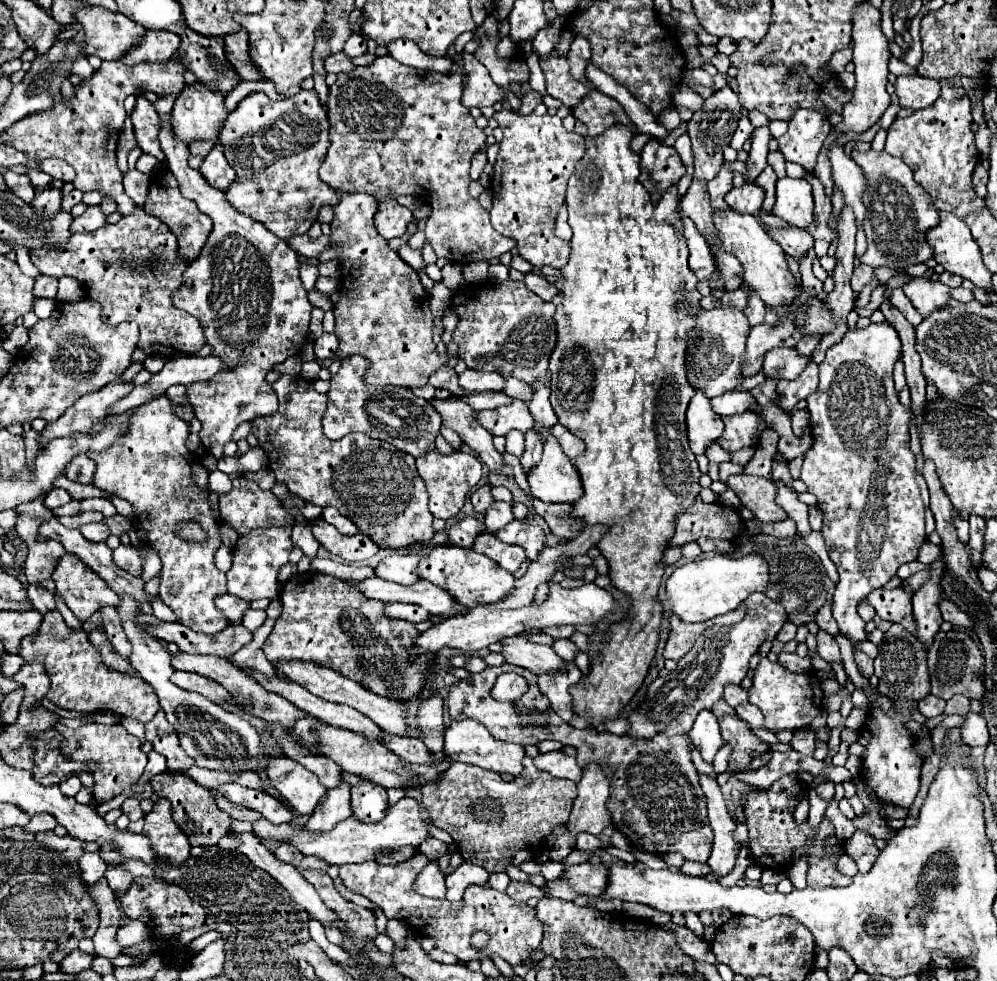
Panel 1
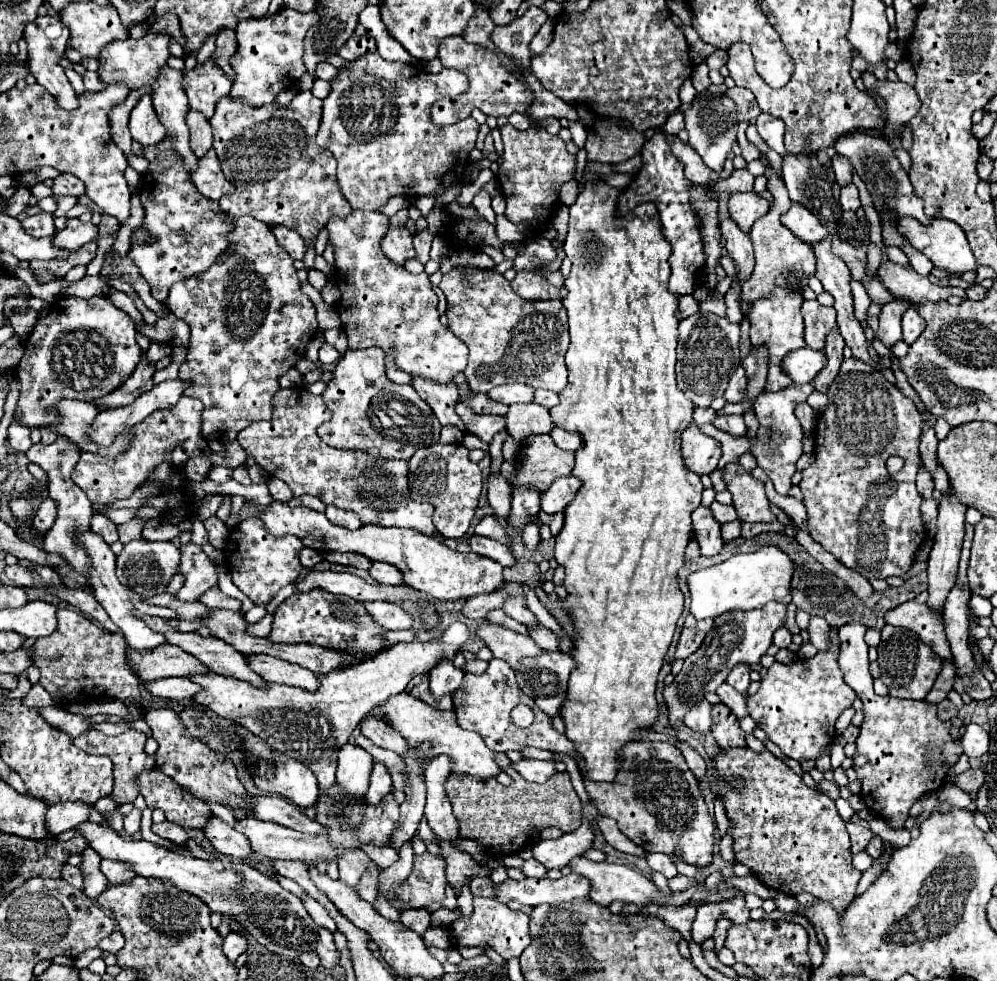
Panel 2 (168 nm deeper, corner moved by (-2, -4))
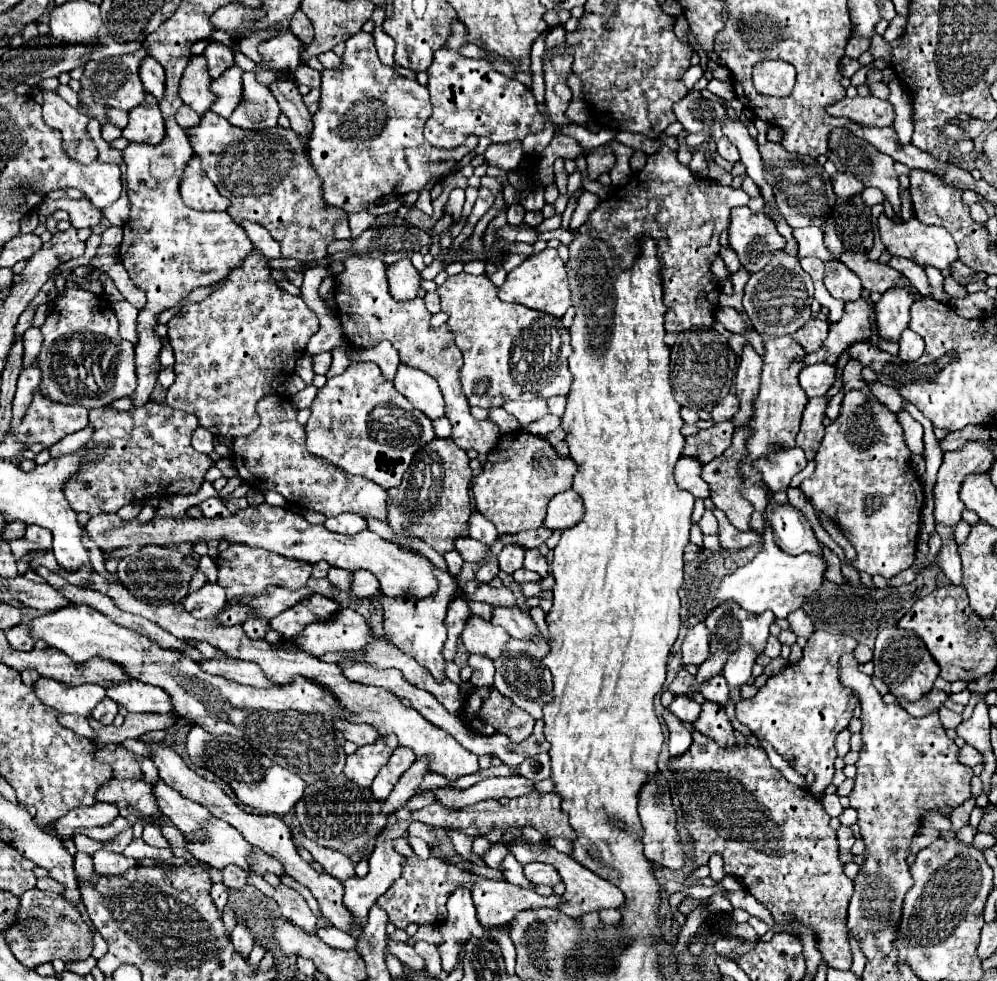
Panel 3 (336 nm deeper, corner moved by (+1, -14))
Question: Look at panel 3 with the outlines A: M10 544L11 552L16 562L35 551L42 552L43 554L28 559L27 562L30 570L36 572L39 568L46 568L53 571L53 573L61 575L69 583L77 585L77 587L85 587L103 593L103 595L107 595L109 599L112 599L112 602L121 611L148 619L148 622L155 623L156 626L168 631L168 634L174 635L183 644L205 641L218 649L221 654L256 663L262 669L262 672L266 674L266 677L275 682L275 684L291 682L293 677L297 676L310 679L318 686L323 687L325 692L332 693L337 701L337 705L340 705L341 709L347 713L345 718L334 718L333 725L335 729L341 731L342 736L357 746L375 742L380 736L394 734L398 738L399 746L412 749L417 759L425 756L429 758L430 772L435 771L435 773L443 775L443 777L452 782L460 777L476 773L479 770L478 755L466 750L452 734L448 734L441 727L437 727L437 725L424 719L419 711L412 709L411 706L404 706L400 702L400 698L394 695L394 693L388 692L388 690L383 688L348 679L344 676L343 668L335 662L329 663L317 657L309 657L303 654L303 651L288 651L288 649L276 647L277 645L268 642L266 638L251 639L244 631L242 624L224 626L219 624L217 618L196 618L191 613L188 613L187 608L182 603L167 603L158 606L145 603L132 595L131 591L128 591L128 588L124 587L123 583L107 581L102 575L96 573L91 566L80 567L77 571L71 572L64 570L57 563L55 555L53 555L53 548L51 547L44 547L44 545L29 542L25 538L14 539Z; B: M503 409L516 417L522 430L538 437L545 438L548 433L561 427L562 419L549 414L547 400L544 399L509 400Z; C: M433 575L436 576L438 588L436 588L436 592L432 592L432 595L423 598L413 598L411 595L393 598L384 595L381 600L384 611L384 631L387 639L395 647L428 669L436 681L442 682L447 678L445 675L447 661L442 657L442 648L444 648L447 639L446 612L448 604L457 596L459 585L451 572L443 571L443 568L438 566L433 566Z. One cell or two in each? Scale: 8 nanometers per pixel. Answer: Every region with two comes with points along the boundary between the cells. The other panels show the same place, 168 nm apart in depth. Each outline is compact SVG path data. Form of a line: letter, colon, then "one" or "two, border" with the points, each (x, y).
A: two, border (345, 717), (356, 723), (370, 725), (381, 735)
B: two, border (549, 414), (535, 421), (521, 426)
C: one

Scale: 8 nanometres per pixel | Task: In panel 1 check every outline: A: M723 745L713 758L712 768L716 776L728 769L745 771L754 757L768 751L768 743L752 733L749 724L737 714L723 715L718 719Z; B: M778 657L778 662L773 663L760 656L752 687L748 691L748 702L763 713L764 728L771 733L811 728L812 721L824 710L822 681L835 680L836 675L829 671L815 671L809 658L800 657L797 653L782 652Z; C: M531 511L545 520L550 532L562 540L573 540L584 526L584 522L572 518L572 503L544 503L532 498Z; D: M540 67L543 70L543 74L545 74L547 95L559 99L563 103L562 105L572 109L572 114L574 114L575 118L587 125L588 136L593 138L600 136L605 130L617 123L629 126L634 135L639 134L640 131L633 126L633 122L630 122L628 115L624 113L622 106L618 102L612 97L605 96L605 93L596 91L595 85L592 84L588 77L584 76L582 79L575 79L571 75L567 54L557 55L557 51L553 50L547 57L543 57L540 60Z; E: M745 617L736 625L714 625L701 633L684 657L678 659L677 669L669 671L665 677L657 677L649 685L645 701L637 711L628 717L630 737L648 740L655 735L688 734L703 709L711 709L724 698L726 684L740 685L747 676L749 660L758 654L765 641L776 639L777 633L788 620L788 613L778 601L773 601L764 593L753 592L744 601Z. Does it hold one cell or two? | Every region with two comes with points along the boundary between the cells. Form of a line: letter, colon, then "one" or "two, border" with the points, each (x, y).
A: two, border (724, 744), (726, 743), (731, 749), (731, 754), (727, 761), (728, 767)
B: two, border (777, 662), (795, 672), (812, 669)
C: one
D: two, border (595, 90), (593, 89), (572, 110)
E: one

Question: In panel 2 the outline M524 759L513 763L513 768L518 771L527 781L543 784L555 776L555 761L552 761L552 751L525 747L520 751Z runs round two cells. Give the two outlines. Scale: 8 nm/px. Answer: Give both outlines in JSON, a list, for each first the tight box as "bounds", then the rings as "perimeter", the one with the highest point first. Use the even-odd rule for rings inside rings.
[{"bounds":[520,747,552,760],"perimeter":[[[525,747],[523,751],[520,751],[525,759],[539,759],[539,760],[552,760],[552,751],[537,748],[537,747]]]},{"bounds":[513,759,555,784],"perimeter":[[[522,759],[513,763],[513,768],[527,781],[543,784],[555,776],[555,761],[539,759]]]}]

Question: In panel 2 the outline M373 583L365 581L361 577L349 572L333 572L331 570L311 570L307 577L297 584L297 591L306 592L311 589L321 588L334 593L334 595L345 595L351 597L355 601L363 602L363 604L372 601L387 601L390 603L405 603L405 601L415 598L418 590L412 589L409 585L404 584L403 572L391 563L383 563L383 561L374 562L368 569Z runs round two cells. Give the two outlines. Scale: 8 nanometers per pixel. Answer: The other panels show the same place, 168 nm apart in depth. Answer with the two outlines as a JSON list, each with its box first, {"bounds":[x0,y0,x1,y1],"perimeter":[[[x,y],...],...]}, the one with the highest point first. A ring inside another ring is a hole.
[{"bounds":[368,561,404,585],"perimeter":[[[383,561],[374,562],[368,569],[374,581],[386,585],[404,584],[403,572],[391,563],[383,563]]]},{"bounds":[297,570,419,604],"perimeter":[[[311,570],[307,577],[297,584],[297,591],[306,592],[311,589],[326,589],[334,595],[345,595],[346,597],[351,597],[355,601],[363,602],[363,604],[372,601],[387,601],[390,603],[405,603],[405,601],[415,598],[416,594],[419,593],[418,590],[412,589],[407,584],[400,585],[386,585],[373,580],[373,583],[365,581],[361,577],[354,575],[349,572],[333,572],[331,570]]]}]

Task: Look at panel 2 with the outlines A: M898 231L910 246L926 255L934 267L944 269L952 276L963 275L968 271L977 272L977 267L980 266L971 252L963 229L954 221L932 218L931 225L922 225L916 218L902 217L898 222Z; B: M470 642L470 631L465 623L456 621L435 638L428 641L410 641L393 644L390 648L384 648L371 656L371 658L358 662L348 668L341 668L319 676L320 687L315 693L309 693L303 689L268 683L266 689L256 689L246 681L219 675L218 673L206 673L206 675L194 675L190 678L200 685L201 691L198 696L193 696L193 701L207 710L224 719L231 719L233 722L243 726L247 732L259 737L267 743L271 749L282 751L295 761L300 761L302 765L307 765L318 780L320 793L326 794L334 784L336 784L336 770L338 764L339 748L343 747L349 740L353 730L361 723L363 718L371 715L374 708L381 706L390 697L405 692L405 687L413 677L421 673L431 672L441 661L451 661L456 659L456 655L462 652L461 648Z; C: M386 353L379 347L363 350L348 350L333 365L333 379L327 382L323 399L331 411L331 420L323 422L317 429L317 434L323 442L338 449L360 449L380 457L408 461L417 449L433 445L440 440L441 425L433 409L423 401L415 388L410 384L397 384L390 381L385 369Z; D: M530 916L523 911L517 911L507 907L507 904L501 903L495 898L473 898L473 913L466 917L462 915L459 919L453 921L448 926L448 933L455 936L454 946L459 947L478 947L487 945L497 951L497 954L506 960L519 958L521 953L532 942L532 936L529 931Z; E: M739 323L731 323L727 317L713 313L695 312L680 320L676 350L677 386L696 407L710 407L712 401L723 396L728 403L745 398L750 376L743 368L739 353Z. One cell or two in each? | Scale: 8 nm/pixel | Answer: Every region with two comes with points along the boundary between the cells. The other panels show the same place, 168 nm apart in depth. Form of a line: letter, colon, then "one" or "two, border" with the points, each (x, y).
A: one
B: one
C: one
D: one
E: two, border (739, 363), (728, 379), (727, 386), (722, 395)

